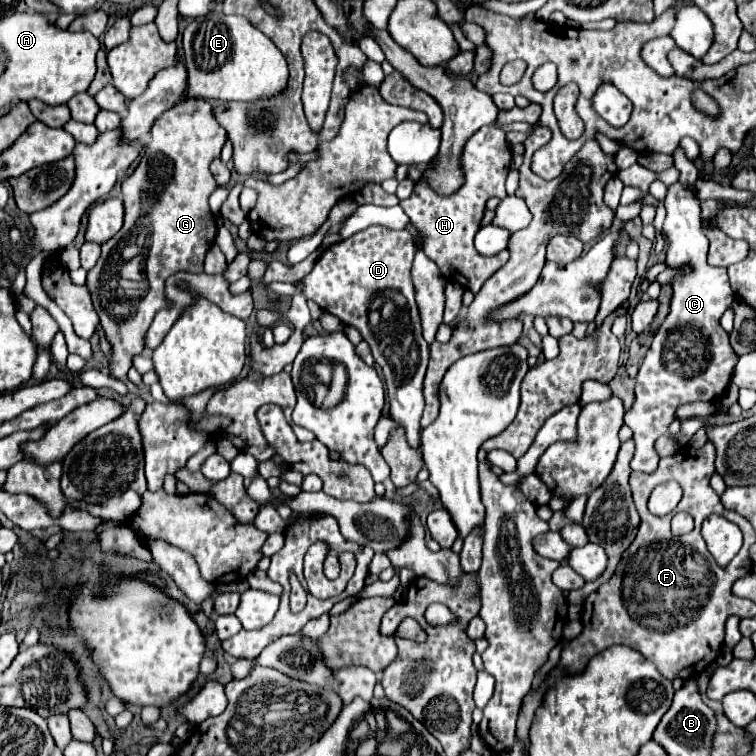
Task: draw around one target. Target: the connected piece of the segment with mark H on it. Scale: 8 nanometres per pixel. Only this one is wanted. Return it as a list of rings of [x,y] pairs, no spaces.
[[[488,125],[478,129],[464,145],[462,153],[464,171],[466,171],[466,183],[450,197],[440,197],[434,191],[420,187],[420,181],[414,185],[414,191],[408,199],[400,201],[400,207],[410,217],[412,225],[422,235],[422,249],[424,253],[440,267],[442,275],[448,281],[454,281],[462,285],[464,289],[470,289],[472,293],[478,293],[478,289],[484,285],[486,279],[490,279],[504,263],[508,261],[508,249],[494,255],[484,257],[474,249],[474,235],[480,229],[480,219],[486,209],[486,201],[490,197],[506,197],[504,181],[510,169],[512,153],[508,149],[504,131]]]

